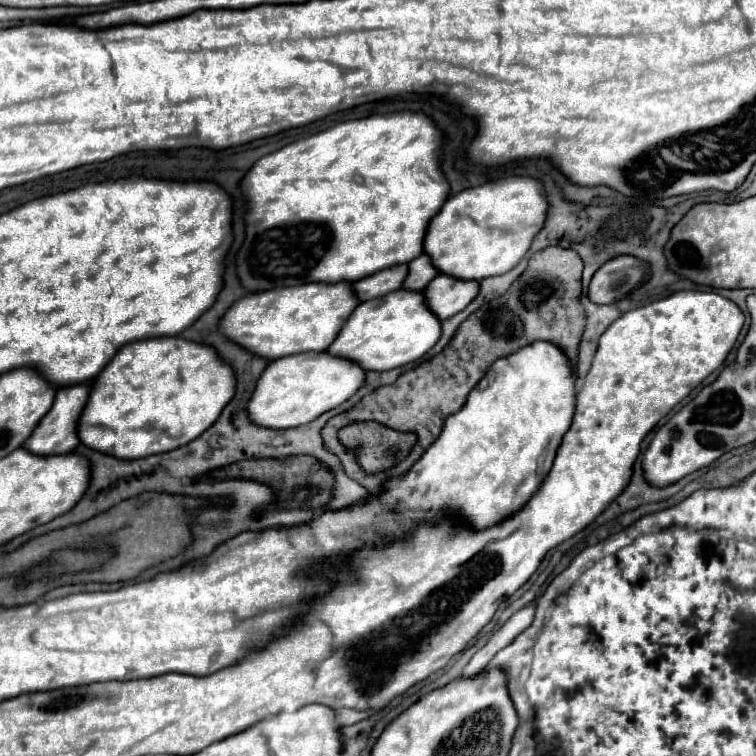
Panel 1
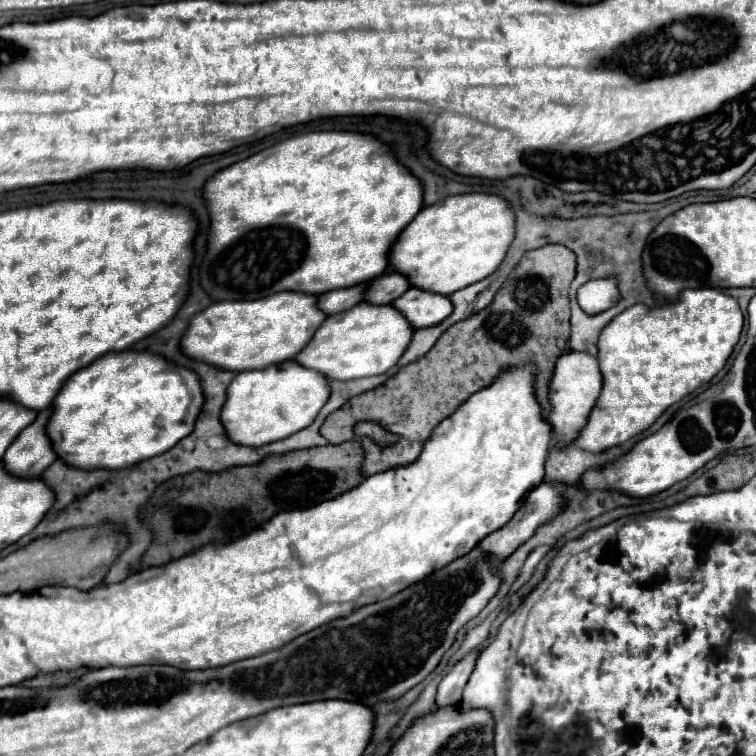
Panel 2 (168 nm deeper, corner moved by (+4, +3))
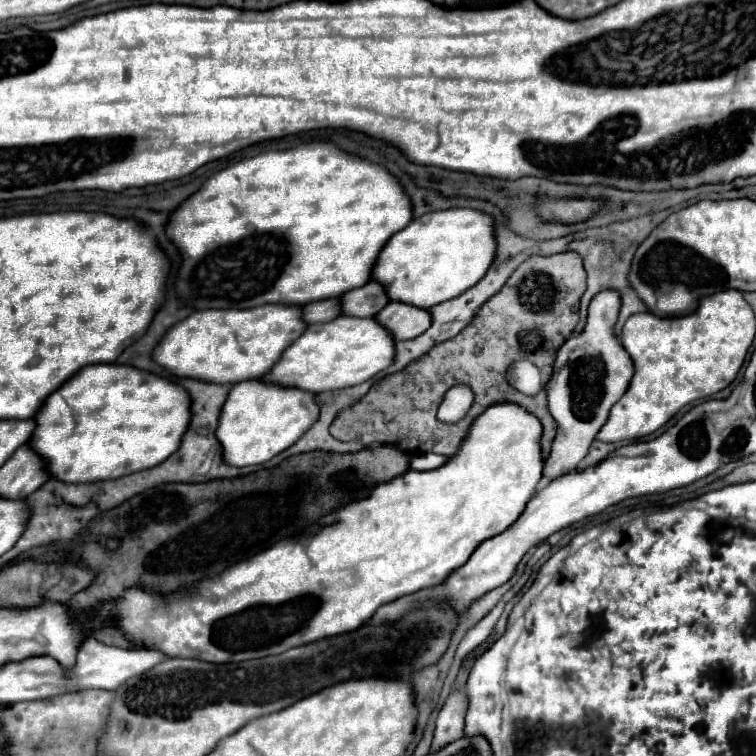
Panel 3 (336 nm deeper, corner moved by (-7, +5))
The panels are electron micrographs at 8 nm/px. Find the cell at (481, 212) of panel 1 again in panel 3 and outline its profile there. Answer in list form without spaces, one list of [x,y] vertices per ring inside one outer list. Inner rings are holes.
[[[474,209],[434,211],[410,221],[400,233],[388,239],[388,245],[384,245],[376,259],[372,279],[388,289],[390,301],[432,309],[432,305],[476,285],[488,271],[494,251],[494,221],[490,215]]]

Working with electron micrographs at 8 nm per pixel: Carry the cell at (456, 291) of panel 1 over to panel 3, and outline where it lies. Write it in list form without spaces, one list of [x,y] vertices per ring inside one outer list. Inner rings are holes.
[[[388,303],[380,313],[376,313],[376,321],[392,333],[398,341],[408,341],[424,333],[430,325],[430,313],[412,305],[402,303]]]

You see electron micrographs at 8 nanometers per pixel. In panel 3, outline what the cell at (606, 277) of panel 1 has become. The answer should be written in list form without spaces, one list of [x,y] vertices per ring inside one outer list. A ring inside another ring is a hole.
[[[608,289],[604,293],[598,293],[588,307],[586,327],[580,337],[572,335],[558,349],[554,375],[544,387],[548,393],[548,409],[558,425],[552,451],[542,471],[542,475],[548,479],[562,477],[564,473],[570,473],[578,467],[578,463],[586,457],[596,433],[606,423],[612,405],[624,395],[630,385],[634,365],[628,357],[628,351],[622,347],[620,339],[614,333],[618,309],[620,295],[616,291]]]

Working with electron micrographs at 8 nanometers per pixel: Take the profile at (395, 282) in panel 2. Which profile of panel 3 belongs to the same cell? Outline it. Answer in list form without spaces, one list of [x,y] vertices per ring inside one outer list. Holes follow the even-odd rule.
[[[368,281],[364,289],[352,289],[352,293],[340,297],[340,309],[352,313],[352,317],[374,317],[386,303],[388,297],[376,281]]]

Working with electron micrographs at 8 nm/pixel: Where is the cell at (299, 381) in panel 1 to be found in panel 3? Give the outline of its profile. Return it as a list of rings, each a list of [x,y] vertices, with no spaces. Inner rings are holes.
[[[252,379],[232,387],[226,403],[222,405],[216,439],[222,445],[224,461],[228,465],[260,465],[270,461],[276,453],[282,453],[294,445],[300,433],[304,433],[316,419],[318,405],[312,393],[302,389],[278,389],[276,385]]]

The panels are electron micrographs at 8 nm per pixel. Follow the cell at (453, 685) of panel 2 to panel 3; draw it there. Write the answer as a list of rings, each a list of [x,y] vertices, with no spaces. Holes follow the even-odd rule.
[[[464,689],[452,691],[442,711],[438,713],[430,753],[438,753],[440,749],[444,749],[444,745],[450,745],[452,741],[464,737],[464,715],[466,715],[466,693]]]

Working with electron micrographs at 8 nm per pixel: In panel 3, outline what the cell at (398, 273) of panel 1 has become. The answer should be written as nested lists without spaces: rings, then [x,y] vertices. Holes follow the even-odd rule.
[[[326,299],[326,301],[316,301],[310,305],[304,305],[302,309],[302,321],[304,323],[326,323],[332,321],[340,315],[340,303],[338,299]]]

